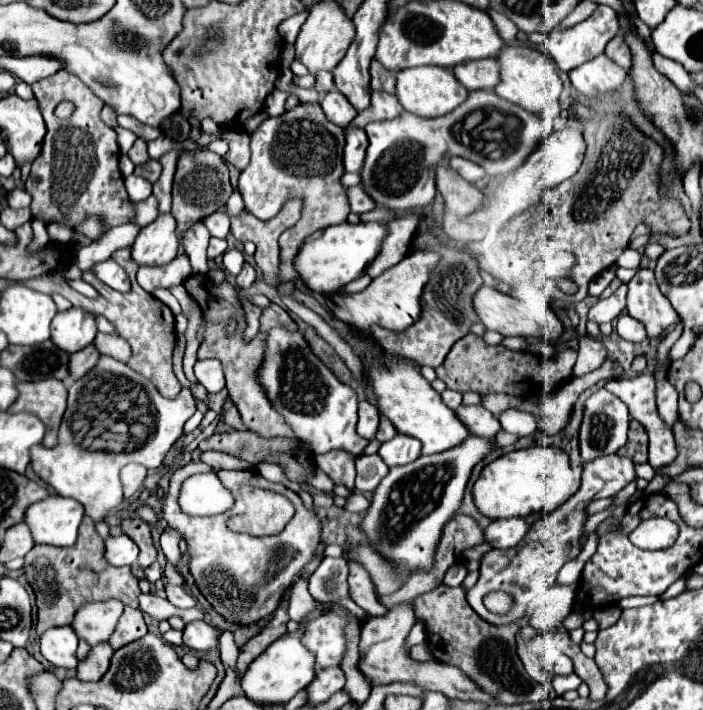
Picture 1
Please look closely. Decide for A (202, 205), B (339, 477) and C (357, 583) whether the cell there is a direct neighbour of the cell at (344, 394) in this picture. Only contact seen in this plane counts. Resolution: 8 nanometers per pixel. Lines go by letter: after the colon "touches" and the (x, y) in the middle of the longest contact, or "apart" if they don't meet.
A: apart
B: touches (337, 449)
C: apart

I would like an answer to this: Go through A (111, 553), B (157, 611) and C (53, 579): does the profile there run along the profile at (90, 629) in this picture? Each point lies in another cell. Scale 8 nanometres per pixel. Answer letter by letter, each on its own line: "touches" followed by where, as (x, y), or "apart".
A: apart
B: apart
C: touches (97, 601)

